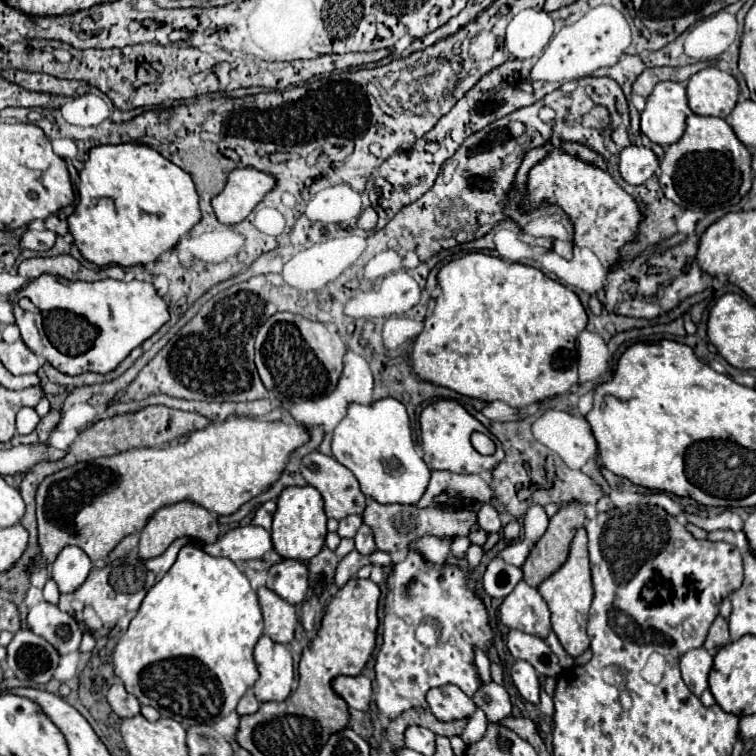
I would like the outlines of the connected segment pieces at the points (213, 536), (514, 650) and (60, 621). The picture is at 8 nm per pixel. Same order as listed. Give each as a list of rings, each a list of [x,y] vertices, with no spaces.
[[[178,502],[178,504],[172,504],[172,506],[160,508],[148,520],[144,530],[140,532],[140,558],[142,560],[150,560],[150,558],[156,558],[156,556],[164,554],[168,550],[168,546],[176,538],[182,538],[182,536],[192,536],[192,538],[198,538],[198,540],[204,540],[204,542],[216,542],[218,534],[220,534],[218,522],[216,522],[216,518],[208,510],[204,510],[198,504]]]
[[[510,630],[508,650],[516,660],[530,662],[540,676],[556,678],[562,672],[556,654],[538,636],[532,636],[532,634],[526,634],[520,630]]]
[[[38,602],[28,612],[28,628],[36,632],[38,636],[46,638],[60,656],[76,652],[82,640],[82,632],[78,628],[78,622],[70,616],[58,610],[58,606],[52,606],[48,602]]]

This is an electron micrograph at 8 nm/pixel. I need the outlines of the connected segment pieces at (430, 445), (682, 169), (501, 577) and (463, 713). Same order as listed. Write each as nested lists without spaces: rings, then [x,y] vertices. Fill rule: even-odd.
[[[436,400],[436,402],[428,404],[420,414],[420,430],[422,430],[424,462],[430,470],[450,470],[450,472],[458,472],[458,474],[480,474],[480,472],[492,470],[500,460],[504,460],[504,450],[502,450],[502,444],[498,442],[498,438],[492,436],[486,426],[482,426],[474,416],[470,416],[454,400]],[[472,432],[488,434],[496,444],[496,452],[492,456],[478,454],[470,444]]]
[[[690,114],[684,136],[666,148],[660,162],[660,188],[668,200],[688,210],[730,210],[750,190],[750,186],[744,182],[752,172],[750,162],[750,150],[736,138],[734,130],[724,118]]]
[[[494,556],[484,572],[484,590],[492,598],[508,596],[514,586],[522,580],[522,570],[518,566],[510,566],[500,556]]]
[[[446,684],[446,686],[432,688],[426,694],[426,700],[430,704],[432,714],[438,720],[444,720],[444,722],[458,720],[458,718],[470,718],[474,714],[474,710],[476,710],[474,700],[470,696],[466,696],[454,684]]]

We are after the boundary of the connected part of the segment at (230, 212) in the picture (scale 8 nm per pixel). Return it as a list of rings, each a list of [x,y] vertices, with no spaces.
[[[254,168],[234,170],[230,172],[222,194],[212,200],[212,208],[222,224],[238,224],[254,210],[254,206],[272,186],[272,176],[264,172],[258,172]]]

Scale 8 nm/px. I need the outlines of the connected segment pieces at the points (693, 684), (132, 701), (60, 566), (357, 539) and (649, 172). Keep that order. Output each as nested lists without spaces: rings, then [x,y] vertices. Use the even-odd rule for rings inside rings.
[[[704,648],[690,650],[680,656],[682,680],[694,696],[700,696],[708,688],[708,672],[712,668],[712,654]]]
[[[116,682],[110,686],[108,690],[108,704],[112,706],[112,710],[120,716],[120,718],[132,718],[140,712],[140,702],[136,700],[136,696],[130,696],[122,682]]]
[[[66,546],[50,566],[52,580],[58,584],[60,592],[74,592],[76,588],[80,588],[90,570],[90,558],[76,546]]]
[[[364,524],[360,526],[360,530],[358,530],[356,536],[354,536],[354,544],[356,544],[356,550],[358,550],[360,554],[364,554],[364,556],[370,556],[372,552],[376,552],[372,532],[370,532],[370,528],[366,528]]]
[[[628,146],[620,152],[620,176],[628,184],[644,184],[654,176],[658,168],[658,156],[646,146]]]

